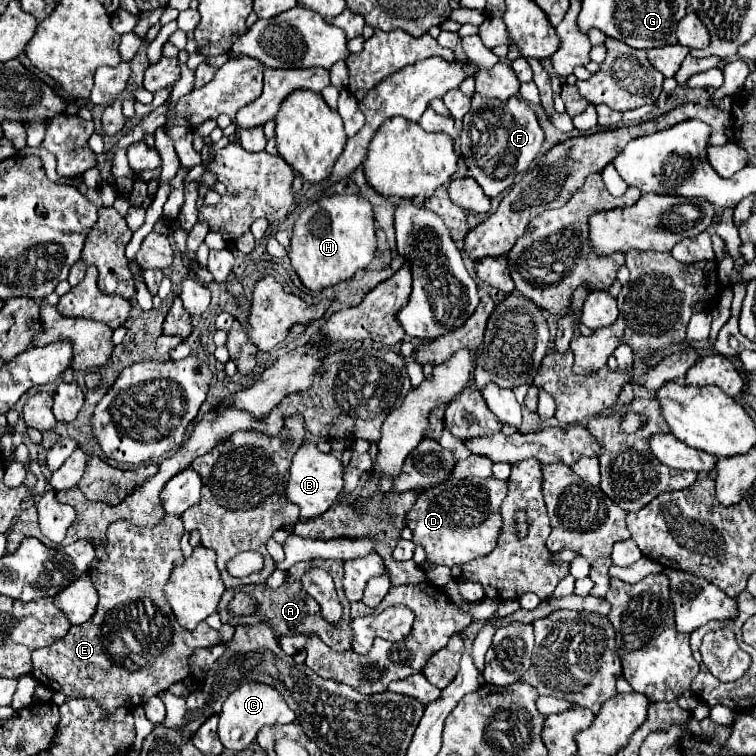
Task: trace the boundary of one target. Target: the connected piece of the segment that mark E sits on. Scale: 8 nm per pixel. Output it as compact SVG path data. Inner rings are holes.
M165 516L157 526L147 528L147 526L135 526L133 522L119 520L113 522L107 530L107 546L97 548L97 558L91 564L91 582L97 588L99 594L99 604L91 620L87 620L81 626L71 626L67 636L61 638L59 642L39 648L33 652L33 676L47 688L63 692L67 698L91 698L101 704L101 708L107 714L113 714L119 706L125 706L129 700L133 706L141 706L147 698L167 690L173 682L181 682L189 676L189 666L187 658L189 654L199 648L199 646L215 646L221 642L219 630L211 628L207 622L199 622L197 630L189 632L179 626L175 616L171 614L171 606L163 594L163 586L171 574L171 570L179 564L183 564L185 556L181 552L181 536L183 536L183 522L179 516ZM137 640L145 650L151 652L149 658L139 660L139 656L129 654L127 660L133 658L135 666L109 666L109 646L119 648L125 644L127 648Z

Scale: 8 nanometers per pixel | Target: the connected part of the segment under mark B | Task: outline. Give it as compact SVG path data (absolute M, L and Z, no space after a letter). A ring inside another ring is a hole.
M313 442L303 444L293 456L291 474L287 482L287 500L301 508L303 518L315 518L327 512L343 490L343 464L335 454L323 454L315 448Z

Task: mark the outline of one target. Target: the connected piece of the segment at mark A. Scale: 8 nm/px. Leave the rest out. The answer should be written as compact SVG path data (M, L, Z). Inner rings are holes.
M313 560L313 562L299 562L295 566L289 568L289 576L287 576L287 584L283 584L279 590L269 590L265 584L251 584L251 586L245 586L245 588L239 588L239 592L245 592L253 602L255 602L255 614L251 620L243 618L239 620L239 616L231 618L227 606L231 602L231 598L235 596L237 590L225 590L225 594L221 596L221 602L219 606L223 608L221 610L221 620L223 624L229 622L233 626L237 624L255 624L255 622L261 622L261 620L267 620L271 624L271 628L275 630L277 636L293 636L293 634L317 634L325 644L329 644L333 650L347 650L351 648L351 620L349 620L349 600L345 598L345 592L343 592L343 560ZM311 566L319 566L319 568L325 568L333 580L335 580L335 586L337 586L337 592L339 592L339 598L341 598L341 604L343 604L343 618L339 620L339 626L331 626L327 624L327 620L319 614L319 604L315 602L315 598L311 598L309 594L305 594L301 590L301 576L311 568Z

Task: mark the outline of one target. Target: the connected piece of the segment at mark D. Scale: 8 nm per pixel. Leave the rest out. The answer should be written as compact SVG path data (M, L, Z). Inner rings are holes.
M465 478L447 480L417 496L415 506L407 512L407 526L413 532L413 542L421 544L427 558L437 566L453 566L475 560L489 554L497 546L499 530L503 526L499 508L507 496L509 482L489 478Z

